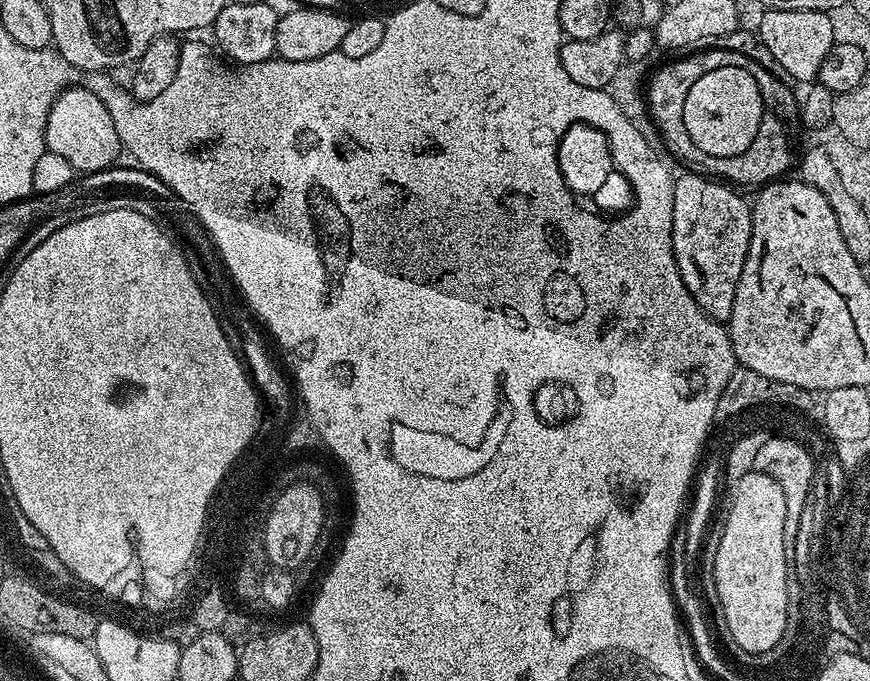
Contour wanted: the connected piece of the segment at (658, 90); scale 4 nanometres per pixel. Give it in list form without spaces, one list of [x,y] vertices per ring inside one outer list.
[[[706,48],[704,51],[692,50],[687,54],[677,55],[680,56],[677,60],[662,65],[653,76],[651,73],[646,84],[648,117],[652,119],[652,124],[663,140],[665,149],[685,165],[695,164],[695,167],[700,170],[706,166],[706,155],[702,150],[698,150],[698,146],[692,144],[690,134],[684,125],[684,103],[686,102],[684,88],[690,88],[694,82],[698,82],[696,76],[702,78],[700,64],[720,64],[720,56],[728,56],[729,52],[730,50],[726,49]]]

